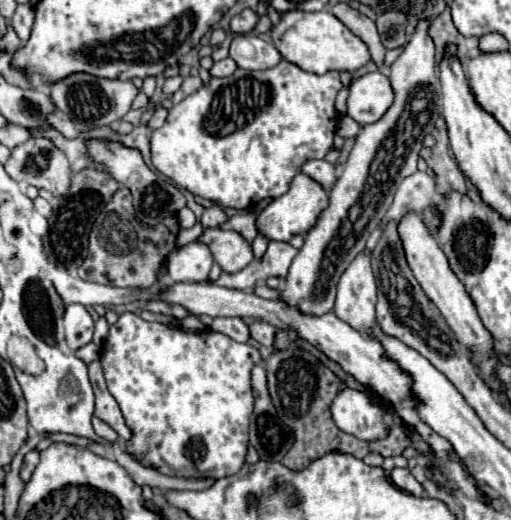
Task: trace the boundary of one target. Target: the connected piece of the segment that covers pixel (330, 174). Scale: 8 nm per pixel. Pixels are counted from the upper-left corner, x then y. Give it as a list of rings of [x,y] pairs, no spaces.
[[[308,159],[308,163],[304,163],[304,167],[300,167],[300,171],[306,173],[308,177],[312,177],[314,181],[318,181],[324,189],[328,189],[336,181],[334,165],[330,165],[324,159]]]

